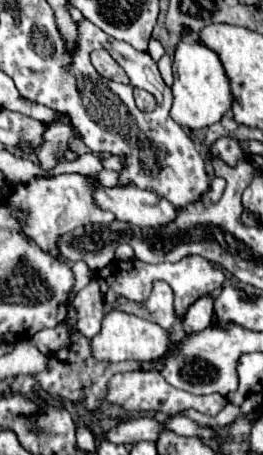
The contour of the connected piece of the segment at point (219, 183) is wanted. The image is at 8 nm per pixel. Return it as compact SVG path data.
M214 178L214 180L210 180L210 188L208 188L208 192L202 196L204 200L212 200L212 202L218 202L220 200L220 196L222 196L222 192L224 192L224 186L226 186L226 180L224 178Z

